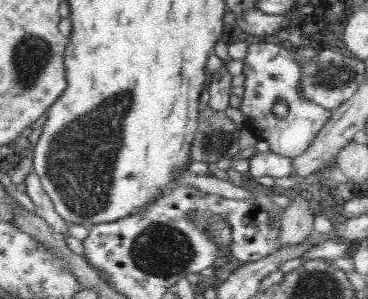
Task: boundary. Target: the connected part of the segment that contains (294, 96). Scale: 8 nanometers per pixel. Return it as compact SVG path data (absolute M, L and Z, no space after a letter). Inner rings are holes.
M250 41L243 62L245 91L240 108L247 118L245 127L259 140L266 140L270 152L290 158L304 154L324 124L328 124L332 111L306 100L301 94L301 68L294 51L270 41ZM278 98L285 99L288 104L289 111L285 117L278 117L272 112L272 104Z

